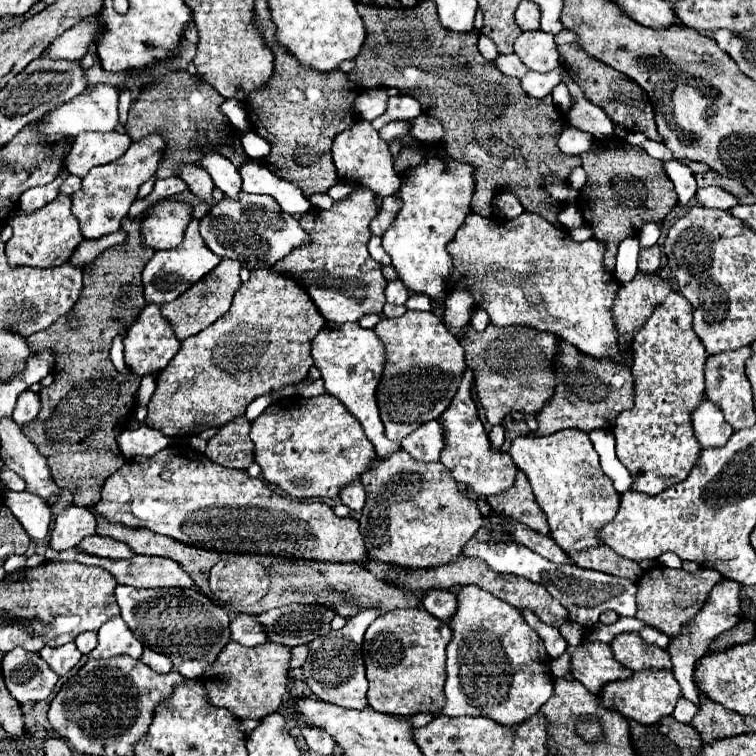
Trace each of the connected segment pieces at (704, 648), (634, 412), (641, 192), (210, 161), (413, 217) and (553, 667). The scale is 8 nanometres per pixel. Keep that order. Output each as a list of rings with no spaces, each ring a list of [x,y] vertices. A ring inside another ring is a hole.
[[[720,581],[720,585],[716,585],[716,589],[712,589],[710,597],[708,597],[708,605],[704,605],[704,609],[692,619],[692,625],[688,625],[688,633],[684,633],[684,637],[678,637],[676,641],[670,639],[670,645],[668,645],[668,651],[672,653],[672,671],[674,671],[674,677],[676,681],[680,683],[682,687],[682,695],[692,701],[696,705],[696,709],[700,709],[700,693],[692,681],[692,673],[694,673],[694,663],[704,657],[708,653],[708,647],[710,643],[722,635],[724,631],[732,629],[738,621],[744,619],[742,611],[740,611],[740,583],[736,581]]]
[[[672,291],[660,305],[654,307],[652,315],[634,335],[632,355],[634,355],[632,375],[636,385],[636,401],[630,411],[620,413],[616,419],[614,427],[616,453],[618,459],[626,465],[626,469],[634,475],[636,485],[632,489],[646,495],[658,495],[664,489],[684,481],[692,471],[694,463],[698,461],[700,453],[700,443],[694,437],[690,415],[692,409],[696,409],[696,405],[704,397],[704,363],[708,359],[708,353],[702,341],[692,331],[692,307],[684,297],[680,297],[680,293]]]
[[[616,137],[594,139],[590,151],[580,157],[588,175],[578,197],[580,211],[584,221],[594,229],[594,239],[606,243],[606,269],[614,271],[618,243],[626,237],[636,237],[648,221],[662,221],[678,203],[678,195],[664,171],[664,161],[652,159],[636,145],[628,145],[624,141],[616,143]]]
[[[208,153],[204,161],[200,163],[204,169],[208,169],[210,177],[214,179],[214,185],[230,199],[238,201],[238,195],[242,193],[242,177],[238,169],[226,159],[220,157],[218,153]]]
[[[392,121],[386,127],[380,129],[380,137],[388,143],[398,141],[400,147],[414,147],[420,145],[420,151],[424,153],[424,159],[414,165],[412,169],[408,169],[404,173],[402,185],[400,189],[394,193],[394,197],[398,197],[402,201],[400,211],[396,213],[394,221],[390,223],[390,227],[384,231],[382,235],[382,245],[388,251],[388,255],[392,257],[392,265],[396,267],[402,283],[412,289],[414,293],[424,293],[432,299],[444,299],[446,297],[446,279],[448,279],[448,271],[452,271],[452,257],[446,251],[446,245],[454,239],[456,231],[462,227],[466,215],[472,211],[470,203],[472,203],[472,195],[474,195],[474,165],[462,161],[462,159],[454,159],[444,151],[444,145],[438,143],[420,143],[416,137],[412,137],[410,133],[410,123],[408,121]]]
[[[562,653],[560,657],[552,659],[550,661],[550,675],[552,677],[566,677],[570,673],[570,655],[568,653]]]

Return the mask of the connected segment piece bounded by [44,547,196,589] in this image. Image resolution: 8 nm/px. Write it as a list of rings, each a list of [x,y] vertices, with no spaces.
[[[74,547],[74,549],[66,549],[66,551],[54,551],[54,549],[46,549],[44,555],[48,561],[78,561],[82,565],[96,565],[106,569],[108,573],[112,573],[112,577],[120,583],[120,585],[132,585],[138,589],[148,589],[148,587],[180,587],[180,589],[192,589],[196,587],[194,581],[188,577],[188,573],[184,573],[184,569],[180,569],[180,565],[176,565],[174,561],[168,561],[164,557],[148,557],[148,555],[136,555],[132,559],[104,559],[104,557],[96,557],[96,555],[88,555],[86,551]]]

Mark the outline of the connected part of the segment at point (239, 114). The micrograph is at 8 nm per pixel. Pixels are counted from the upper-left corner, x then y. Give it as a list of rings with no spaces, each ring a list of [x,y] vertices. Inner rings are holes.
[[[224,101],[222,111],[224,111],[224,115],[228,115],[234,129],[238,129],[238,131],[248,129],[248,125],[250,125],[248,123],[248,113],[246,113],[246,109],[240,101]]]

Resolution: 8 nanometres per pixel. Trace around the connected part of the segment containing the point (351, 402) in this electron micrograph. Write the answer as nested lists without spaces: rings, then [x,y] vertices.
[[[326,323],[326,327],[312,341],[312,357],[314,357],[314,365],[322,373],[326,393],[340,399],[346,405],[346,409],[356,419],[360,419],[364,433],[376,447],[376,453],[380,453],[382,457],[388,457],[394,451],[398,451],[400,445],[386,439],[384,435],[384,425],[380,421],[378,403],[376,403],[376,387],[382,379],[384,359],[386,359],[384,343],[378,339],[376,331],[362,329],[356,323],[344,323],[344,325]]]

